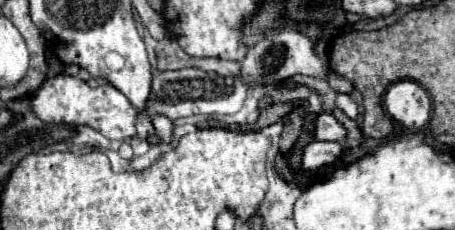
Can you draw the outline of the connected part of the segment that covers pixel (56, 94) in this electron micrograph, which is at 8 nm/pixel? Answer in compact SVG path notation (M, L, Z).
M57 75L53 79L47 79L39 91L31 97L31 111L37 119L45 123L75 123L75 125L89 125L97 131L101 131L109 139L129 139L135 135L135 117L137 109L129 103L129 99L115 89L111 83L89 87L83 79L71 77L71 75Z

